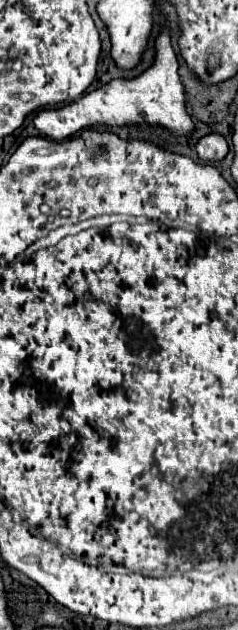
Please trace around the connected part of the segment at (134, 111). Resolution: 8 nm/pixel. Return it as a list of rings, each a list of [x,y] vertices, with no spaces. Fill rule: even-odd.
[[[164,19],[162,33],[154,41],[156,55],[154,63],[142,71],[138,77],[132,79],[112,79],[104,87],[98,87],[80,99],[58,107],[58,109],[42,109],[34,117],[36,129],[46,135],[48,139],[62,141],[84,127],[104,123],[104,125],[132,125],[132,123],[150,123],[150,125],[164,125],[170,127],[178,135],[186,135],[194,129],[194,123],[186,111],[184,101],[184,87],[178,75],[178,59],[170,45],[170,27]]]

